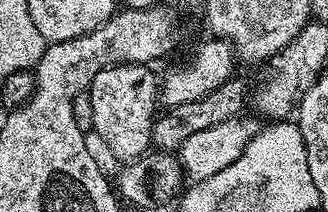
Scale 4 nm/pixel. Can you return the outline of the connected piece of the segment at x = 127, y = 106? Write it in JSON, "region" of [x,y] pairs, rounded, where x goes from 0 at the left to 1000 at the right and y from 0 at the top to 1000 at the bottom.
{"region":[[[341,302],[302,330],[265,420],[284,524],[284,623],[332,693],[357,764],[421,755],[457,712],[466,575],[485,509],[485,358],[466,330],[451,302]]]}

